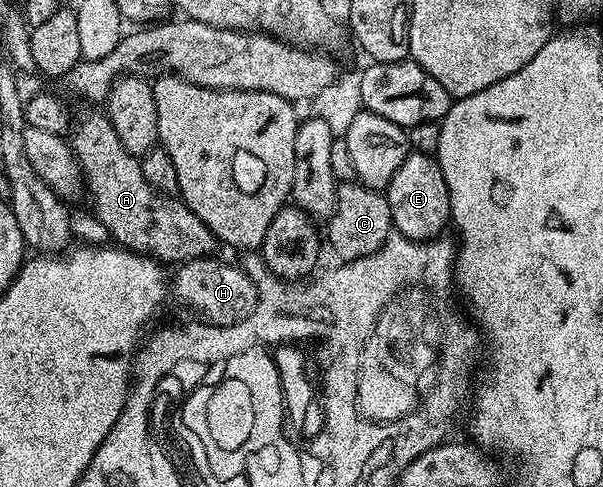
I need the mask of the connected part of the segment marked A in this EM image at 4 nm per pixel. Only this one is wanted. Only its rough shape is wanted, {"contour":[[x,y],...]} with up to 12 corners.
{"contour":[[104,113],[72,127],[93,214],[118,247],[182,264],[217,237],[156,194]]}

